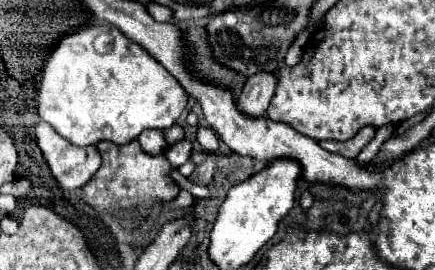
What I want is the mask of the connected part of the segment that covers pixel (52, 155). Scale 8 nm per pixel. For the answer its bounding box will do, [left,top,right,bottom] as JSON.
[36,121,100,191]

